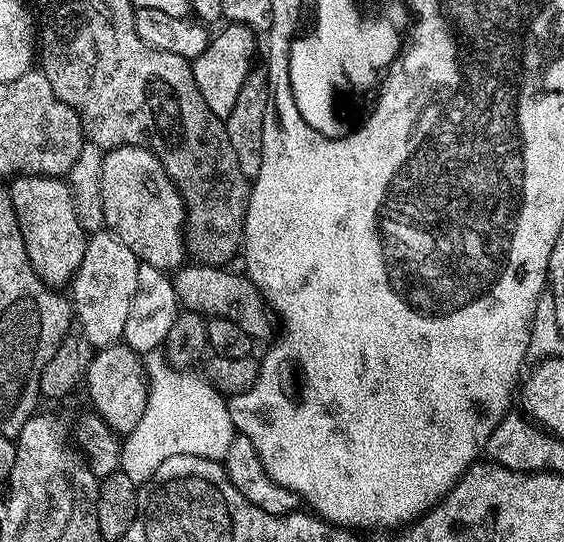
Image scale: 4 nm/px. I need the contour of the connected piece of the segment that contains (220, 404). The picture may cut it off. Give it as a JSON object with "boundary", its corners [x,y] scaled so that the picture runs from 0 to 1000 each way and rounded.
{"boundary":[[[291,642],[255,653],[254,664],[257,692],[264,697],[261,758],[254,758],[254,773],[246,773],[239,795],[220,801],[215,817],[213,871],[222,873],[225,884],[232,884],[248,899],[291,851],[305,847],[310,839],[346,839],[360,847],[397,852],[399,841],[410,832],[410,817],[417,804],[401,734],[388,729],[362,694],[348,696],[348,686],[312,681],[293,659]]]}

